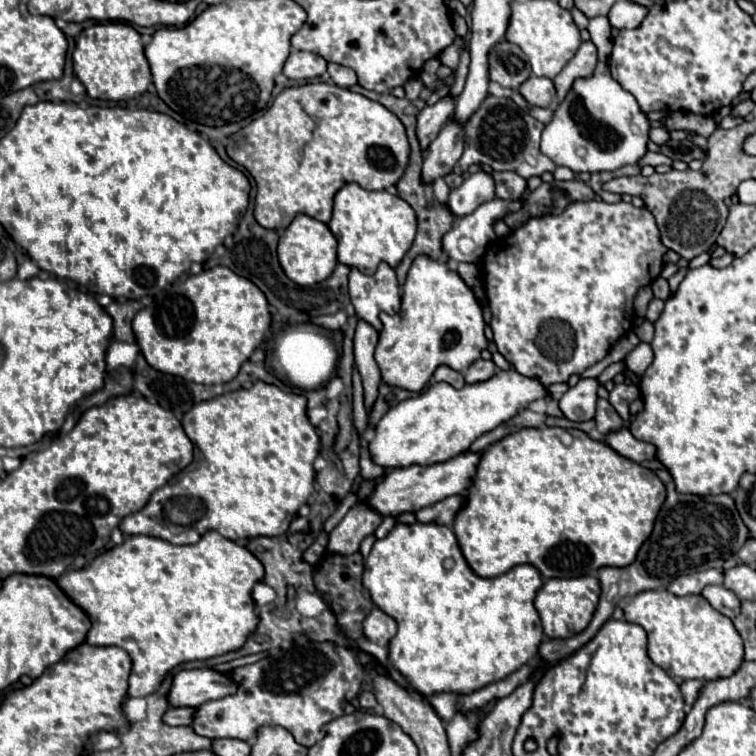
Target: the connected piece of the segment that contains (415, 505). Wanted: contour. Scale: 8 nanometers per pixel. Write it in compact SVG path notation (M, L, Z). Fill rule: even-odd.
M460 453L458 457L446 463L436 463L430 467L414 465L414 467L404 467L404 469L392 469L366 497L366 505L374 509L376 513L380 513L382 517L398 517L400 513L418 513L420 509L434 505L450 495L462 495L472 483L478 457L480 455Z

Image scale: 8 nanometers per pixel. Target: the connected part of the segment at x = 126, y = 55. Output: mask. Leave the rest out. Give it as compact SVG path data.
M96 23L86 27L78 35L72 61L76 77L82 81L86 93L92 99L116 103L126 99L138 99L152 83L152 73L144 57L140 33L126 23Z

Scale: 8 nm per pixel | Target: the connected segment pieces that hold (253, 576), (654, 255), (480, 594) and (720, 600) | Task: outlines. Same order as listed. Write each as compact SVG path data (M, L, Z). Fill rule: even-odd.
M206 531L202 535L202 539L198 543L194 543L194 545L172 545L172 543L168 543L164 539L150 537L150 535L132 535L132 537L126 537L122 545L116 545L110 551L98 555L86 569L68 571L62 577L58 577L56 583L90 617L92 627L88 631L86 643L90 643L90 645L116 645L116 647L122 647L124 651L128 651L130 659L132 659L132 673L130 673L130 679L128 679L128 697L146 697L152 691L156 691L156 687L160 685L162 677L172 667L184 663L184 661L210 659L210 657L216 657L216 655L222 655L222 653L228 653L228 651L236 651L246 641L246 635L252 633L256 629L256 623L258 623L256 605L254 605L250 593L252 593L254 583L258 583L262 577L264 577L262 563L246 547L242 547L242 545L238 545L238 543L222 537L222 535L218 535L218 531Z
M590 201L590 203L572 203L562 215L544 215L538 219L530 219L526 225L518 227L516 231L512 231L510 235L506 235L502 241L494 243L492 249L486 251L484 259L482 259L482 267L484 267L484 287L486 287L486 297L490 303L490 311L492 311L492 333L494 333L494 343L498 347L498 351L504 355L504 359L520 373L532 379L538 379L542 385L552 385L552 383L566 383L570 375L580 375L584 369L592 367L594 363L598 363L600 359L604 359L608 355L608 351L612 349L612 345L626 333L632 329L634 323L634 313L630 309L628 303L634 303L634 297L638 293L640 287L652 283L660 269L662 269L662 255L666 253L666 247L662 247L660 239L658 239L658 227L654 223L654 217L650 215L650 211L644 209L636 209L632 203L616 203L616 205L608 205L604 201Z
M414 523L414 525L396 525L384 539L378 539L368 555L368 559L364 561L364 587L370 591L370 597L372 601L386 613L390 615L396 623L398 623L398 633L390 639L388 643L388 665L392 669L396 669L400 675L406 677L406 681L424 697L430 697L430 695L438 695L438 693L454 693L454 695L470 695L490 683L496 683L496 681L502 681L506 679L510 673L514 673L518 667L526 665L530 659L534 659L538 655L538 647L542 643L542 623L540 623L540 617L534 609L534 595L540 591L542 587L542 577L538 575L538 571L530 565L516 565L512 567L508 573L504 575L498 575L498 577L492 577L492 579L484 579L484 577L478 577L472 573L472 569L468 567L466 559L462 557L462 551L458 547L458 541L452 533L452 529L448 527L442 527L442 525L434 525L434 523ZM444 559L454 559L454 567L452 571L446 571L442 567Z
M708 585L702 591L702 597L720 613L724 613L726 617L734 617L740 611L740 599L734 595L734 591L726 589L724 585Z

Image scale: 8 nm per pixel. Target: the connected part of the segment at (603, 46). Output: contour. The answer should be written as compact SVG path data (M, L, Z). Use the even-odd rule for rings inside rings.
M608 17L592 19L588 25L588 33L590 33L592 43L598 49L598 61L606 63L610 57L610 51L612 51L612 27L608 23Z

